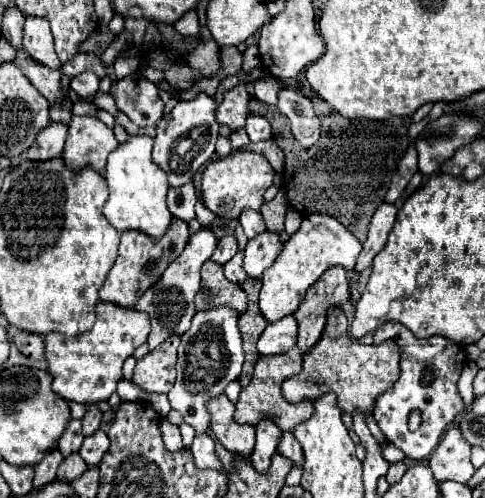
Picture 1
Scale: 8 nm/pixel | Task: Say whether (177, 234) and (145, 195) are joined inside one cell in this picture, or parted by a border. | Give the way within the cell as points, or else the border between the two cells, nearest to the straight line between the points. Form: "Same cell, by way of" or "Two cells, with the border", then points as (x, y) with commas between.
Two cells, with the border (120, 233), (136, 230), (138, 233), (146, 234), (148, 237), (158, 240), (166, 234), (174, 218)

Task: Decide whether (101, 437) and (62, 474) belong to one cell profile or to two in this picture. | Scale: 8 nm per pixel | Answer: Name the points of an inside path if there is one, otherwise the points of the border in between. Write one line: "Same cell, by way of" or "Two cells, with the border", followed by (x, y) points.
Two cells, with the border (79, 453), (81, 455), (81, 458), (83, 458), (85, 464), (87, 464), (88, 467)

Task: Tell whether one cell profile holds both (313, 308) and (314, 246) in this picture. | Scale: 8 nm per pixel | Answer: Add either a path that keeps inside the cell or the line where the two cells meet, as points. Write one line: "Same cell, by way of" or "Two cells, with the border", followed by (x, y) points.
Two cells, with the border (294, 315), (299, 306), (306, 301), (311, 286), (314, 286), (323, 277), (323, 274), (326, 274), (327, 270), (334, 269), (335, 266), (342, 267)

